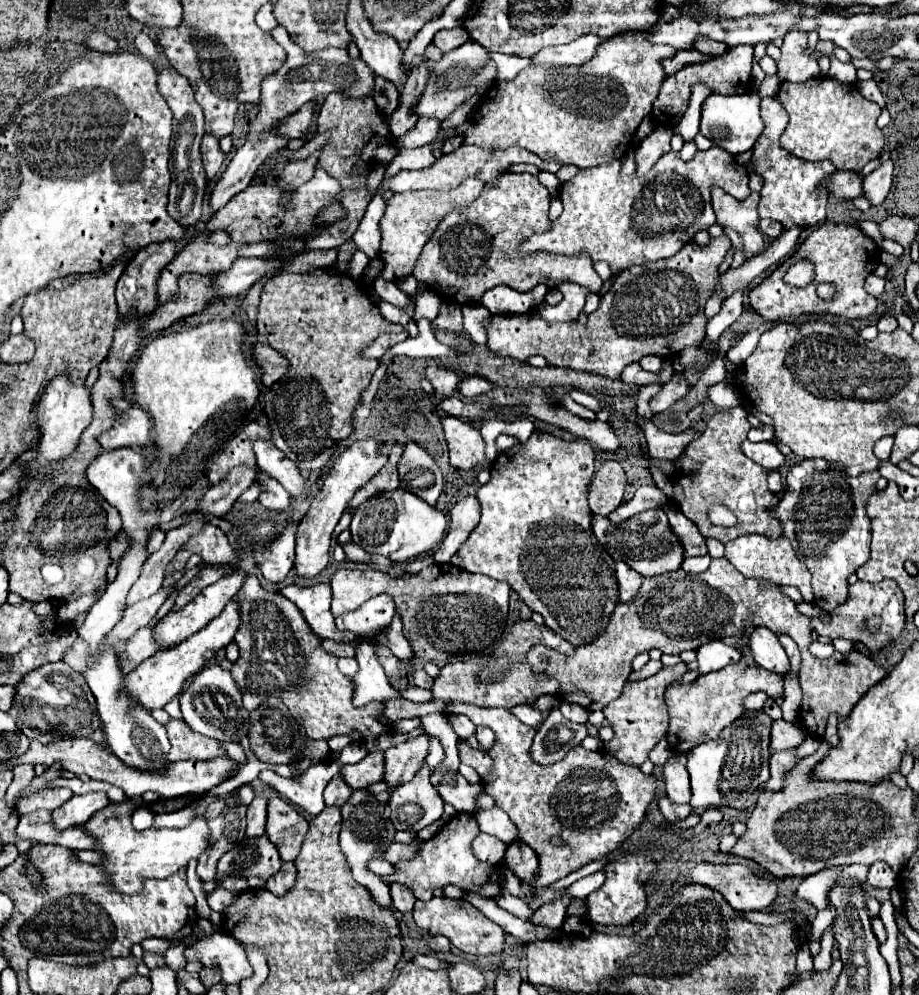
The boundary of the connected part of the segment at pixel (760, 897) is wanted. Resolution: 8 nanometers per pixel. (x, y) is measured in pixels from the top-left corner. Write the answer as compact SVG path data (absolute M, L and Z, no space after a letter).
M698 862L690 870L690 876L698 884L708 884L710 888L724 894L728 904L738 912L750 912L750 910L766 910L776 898L778 898L778 884L768 876L756 876L748 866L742 864L710 864L710 862Z

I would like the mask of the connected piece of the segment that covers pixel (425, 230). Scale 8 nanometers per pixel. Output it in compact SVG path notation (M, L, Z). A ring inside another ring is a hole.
M466 178L460 186L448 192L436 192L436 190L420 190L420 192L404 192L396 194L386 202L386 214L380 220L380 230L382 230L382 248L380 248L380 258L384 260L384 270L382 278L396 282L398 278L410 276L412 268L424 248L424 244L430 240L434 234L438 222L458 206L470 204L476 200L476 196L482 192L484 182L478 178Z

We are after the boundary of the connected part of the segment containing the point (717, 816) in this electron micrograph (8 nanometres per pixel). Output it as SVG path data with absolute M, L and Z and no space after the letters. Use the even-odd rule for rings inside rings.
M708 808L701 816L701 821L694 828L688 829L682 835L684 838L689 838L700 834L712 822L720 822L722 820L722 812L718 808Z

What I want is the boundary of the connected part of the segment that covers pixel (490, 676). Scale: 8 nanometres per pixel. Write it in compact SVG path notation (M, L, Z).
M534 620L516 622L512 626L510 634L506 636L506 640L498 646L498 650L494 650L494 654L468 660L468 678L462 680L456 674L444 670L444 666L442 666L440 676L436 678L436 682L432 686L434 700L440 700L444 704L466 702L466 704L474 704L474 706L482 706L482 708L490 708L490 706L514 708L518 704L534 704L536 698L540 698L544 694L558 694L560 686L556 684L556 680L552 680L546 674L534 674L530 664L526 664L526 652L528 652L528 648L532 648L536 644L550 646L564 654L574 652L574 646L568 644L556 632L552 632L548 626L538 626Z

